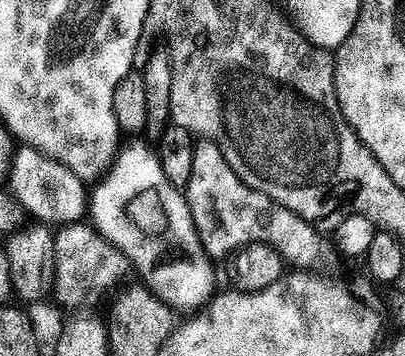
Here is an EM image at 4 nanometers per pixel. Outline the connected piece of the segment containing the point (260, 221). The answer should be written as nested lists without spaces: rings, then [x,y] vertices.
[[[206,142],[200,143],[195,150],[195,161],[193,162],[193,174],[189,178],[185,189],[188,206],[191,207],[192,216],[196,222],[196,230],[199,232],[200,242],[203,250],[212,261],[218,262],[222,256],[230,257],[232,254],[248,248],[251,244],[268,244],[276,248],[279,255],[283,257],[288,265],[299,270],[307,270],[323,256],[323,240],[315,233],[314,223],[302,220],[279,204],[274,204],[267,196],[246,188],[229,170],[225,158],[216,150],[215,145]]]

